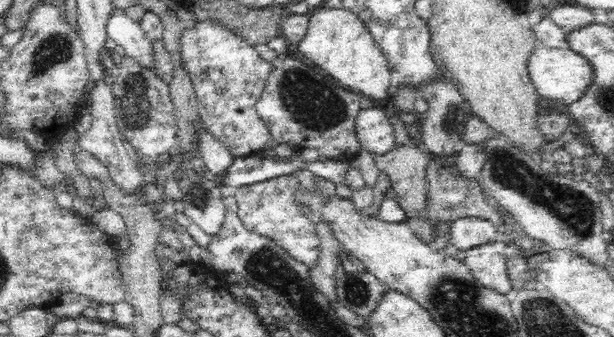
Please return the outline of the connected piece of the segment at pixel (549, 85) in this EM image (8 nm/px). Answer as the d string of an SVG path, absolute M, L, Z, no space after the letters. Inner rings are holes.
M535 48L528 62L528 70L537 94L561 101L562 107L580 100L595 77L592 63L571 48Z

